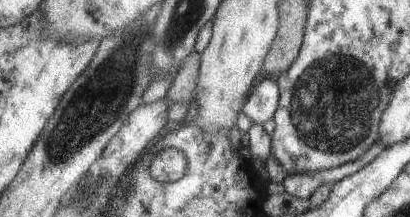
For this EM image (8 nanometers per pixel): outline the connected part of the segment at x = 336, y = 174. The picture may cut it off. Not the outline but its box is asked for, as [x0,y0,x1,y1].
[283,141,388,199]

